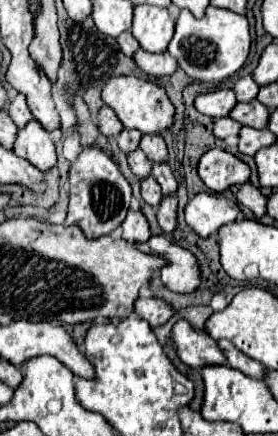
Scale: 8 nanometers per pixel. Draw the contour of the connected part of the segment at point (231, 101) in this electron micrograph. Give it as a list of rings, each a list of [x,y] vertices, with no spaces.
[[[219,89],[219,91],[211,91],[211,93],[203,93],[197,95],[195,99],[195,109],[203,115],[209,117],[225,117],[229,115],[229,111],[235,107],[235,93],[231,89]]]

